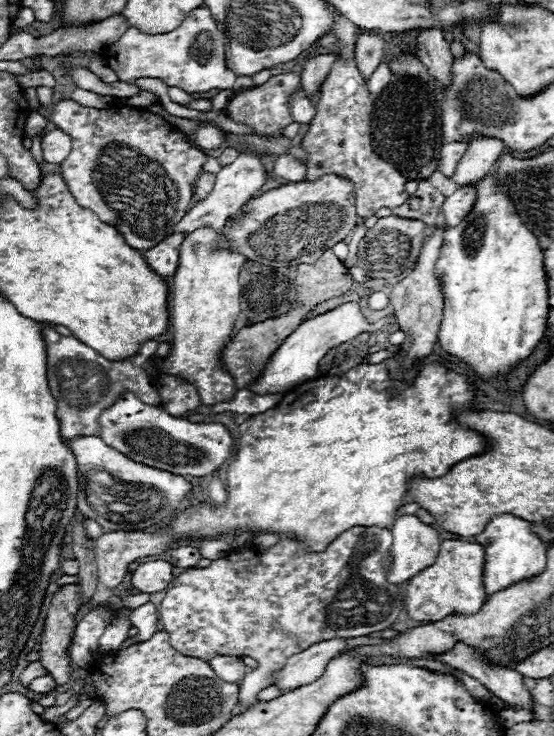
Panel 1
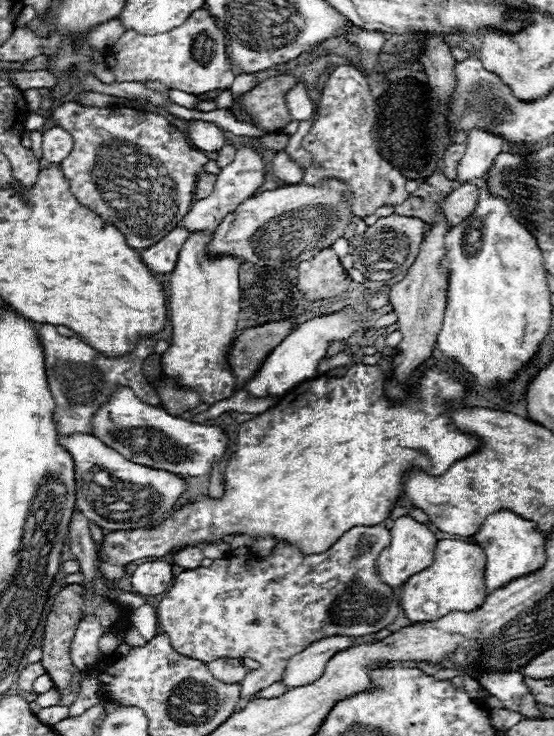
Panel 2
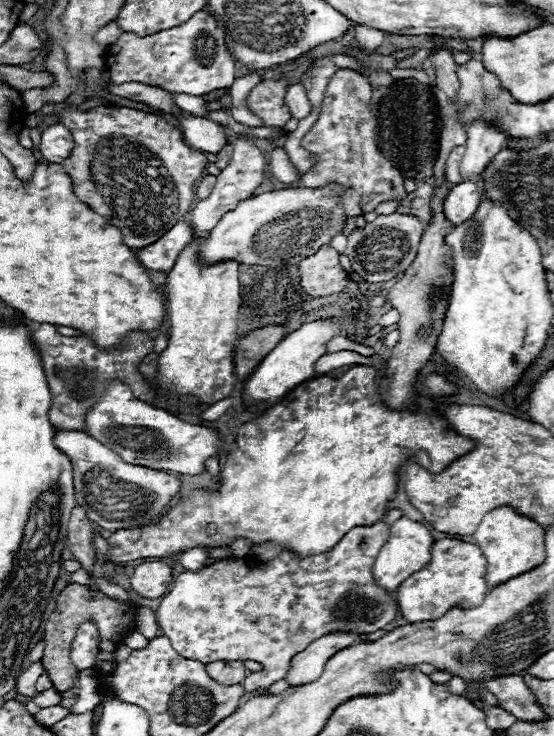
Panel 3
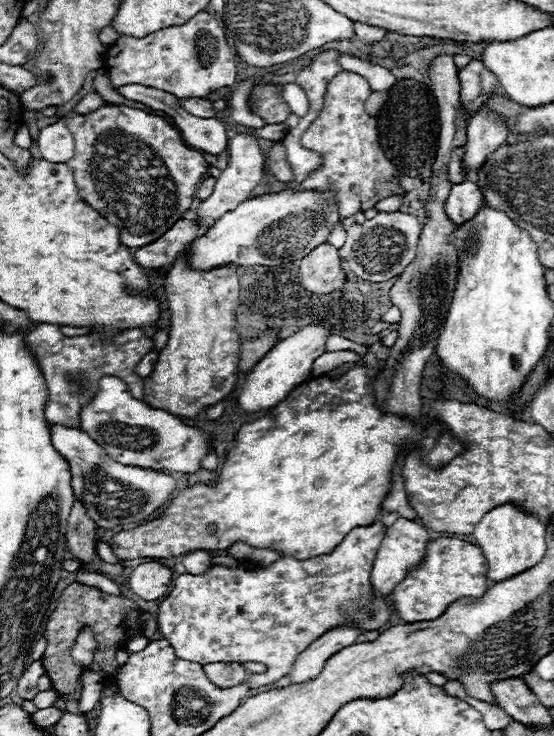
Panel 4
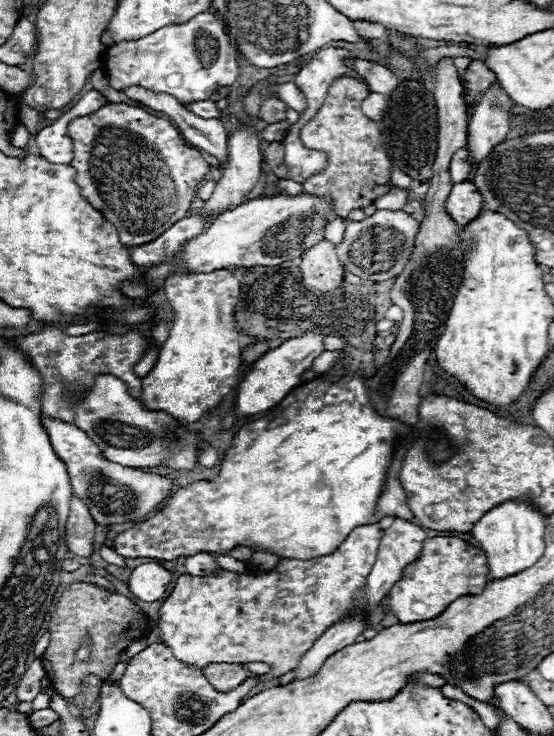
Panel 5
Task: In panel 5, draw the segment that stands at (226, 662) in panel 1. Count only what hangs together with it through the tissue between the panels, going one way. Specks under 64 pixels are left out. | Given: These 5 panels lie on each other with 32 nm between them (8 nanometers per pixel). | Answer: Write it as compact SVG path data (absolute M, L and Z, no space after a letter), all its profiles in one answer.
M224 662L208 664L204 668L204 674L216 690L232 690L248 678L248 672L244 670L242 664L224 664Z

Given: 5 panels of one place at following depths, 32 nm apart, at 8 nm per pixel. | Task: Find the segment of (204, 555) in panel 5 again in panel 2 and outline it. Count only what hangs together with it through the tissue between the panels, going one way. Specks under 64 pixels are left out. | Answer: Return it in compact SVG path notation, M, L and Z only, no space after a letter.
M188 546L188 548L180 548L178 552L172 554L174 556L174 564L182 566L184 570L194 570L200 566L202 562L202 550L196 548L196 546Z

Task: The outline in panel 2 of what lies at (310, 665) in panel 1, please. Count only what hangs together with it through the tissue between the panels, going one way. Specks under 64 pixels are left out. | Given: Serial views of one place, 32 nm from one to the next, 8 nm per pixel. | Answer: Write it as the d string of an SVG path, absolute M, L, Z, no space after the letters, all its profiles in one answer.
M322 638L310 644L306 650L302 650L300 654L294 654L288 660L280 682L286 688L296 688L318 680L324 674L326 662L340 650L346 650L350 642L352 638Z

